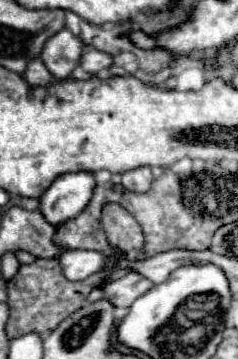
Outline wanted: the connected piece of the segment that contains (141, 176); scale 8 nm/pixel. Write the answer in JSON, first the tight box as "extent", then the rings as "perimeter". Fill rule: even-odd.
{"extent":[123,166,153,192],"perimeter":[[[141,166],[129,172],[123,172],[123,186],[131,192],[147,192],[153,182],[153,174],[149,166]]]}

